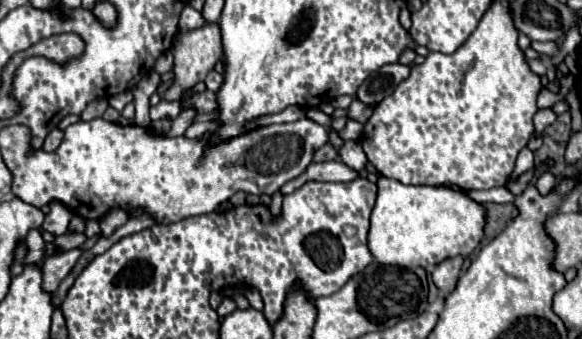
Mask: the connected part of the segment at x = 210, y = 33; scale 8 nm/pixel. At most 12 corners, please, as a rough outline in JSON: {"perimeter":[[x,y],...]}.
{"perimeter":[[213,24],[173,42],[175,84],[163,94],[179,100],[223,58]]}

